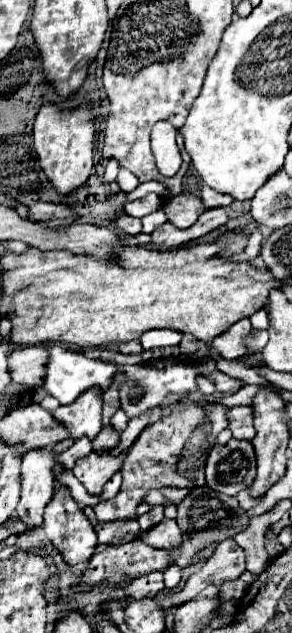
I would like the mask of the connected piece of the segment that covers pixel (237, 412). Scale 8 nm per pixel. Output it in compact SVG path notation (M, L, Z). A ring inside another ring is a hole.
M236 406L230 410L230 426L234 438L252 440L256 430L252 426L252 408L250 406Z

